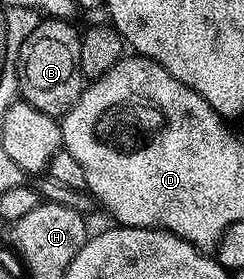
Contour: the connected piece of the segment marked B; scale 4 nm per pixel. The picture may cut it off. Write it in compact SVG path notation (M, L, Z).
M57 18L43 19L17 53L23 78L19 85L22 98L37 110L55 118L64 116L72 109L85 86L79 67L80 34L72 25Z

